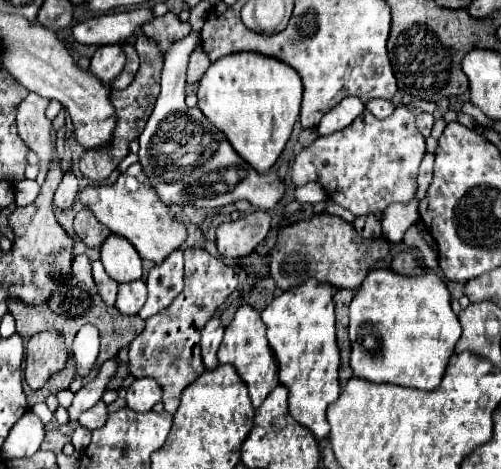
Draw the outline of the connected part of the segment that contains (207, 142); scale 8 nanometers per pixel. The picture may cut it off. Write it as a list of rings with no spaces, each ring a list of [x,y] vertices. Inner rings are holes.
[[[191,31],[165,55],[161,93],[155,109],[139,137],[139,163],[157,197],[167,207],[185,207],[195,201],[193,209],[221,209],[239,199],[247,199],[255,209],[273,209],[285,187],[275,173],[261,175],[237,155],[227,137],[197,109],[185,105],[185,71],[189,53],[199,45],[199,33]]]

